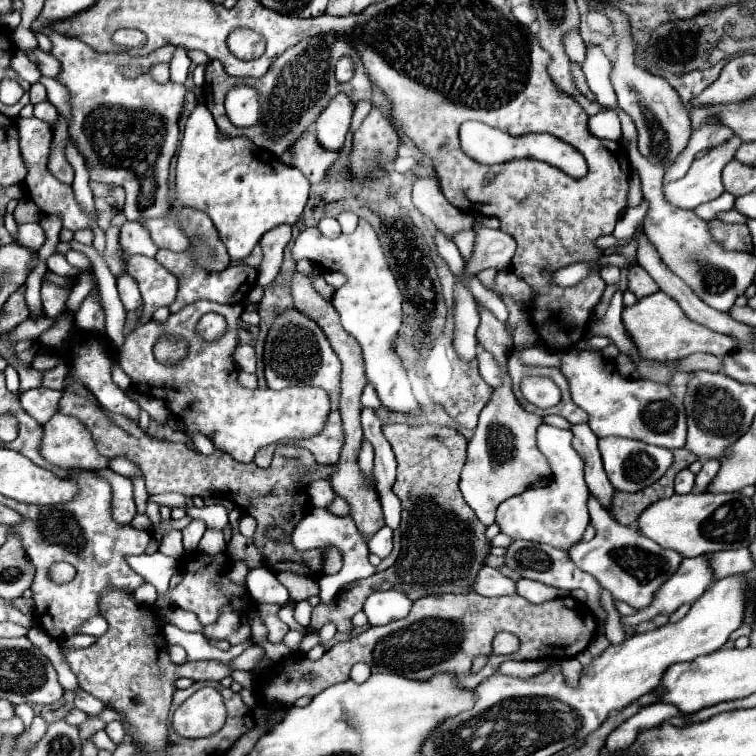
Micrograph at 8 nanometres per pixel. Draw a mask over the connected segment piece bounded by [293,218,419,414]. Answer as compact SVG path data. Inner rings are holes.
M361 218L355 232L341 234L337 238L323 236L315 226L307 228L299 234L293 246L293 256L305 256L317 266L335 268L337 272L347 276L347 282L335 290L331 302L337 314L341 316L343 330L351 334L363 348L367 380L375 386L381 404L387 406L389 410L409 414L419 412L419 404L411 392L407 370L403 368L401 358L393 350L393 340L401 328L403 296L397 288L397 280L389 270L387 256L371 224Z

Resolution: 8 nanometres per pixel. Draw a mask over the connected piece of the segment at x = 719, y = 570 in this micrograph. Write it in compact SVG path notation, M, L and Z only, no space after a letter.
M747 548L715 552L715 554L707 554L707 558L709 558L711 566L713 566L715 580L727 578L731 574L739 574L739 572L749 572L749 570L755 568L755 562L753 562Z

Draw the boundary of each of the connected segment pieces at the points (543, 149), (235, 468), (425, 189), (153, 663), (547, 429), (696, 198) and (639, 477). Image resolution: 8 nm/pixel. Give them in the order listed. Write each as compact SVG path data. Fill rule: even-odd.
M465 122L461 126L461 148L467 156L471 156L477 162L483 164L503 164L515 158L535 158L535 160L543 160L547 164L553 164L557 168L561 168L563 172L567 172L573 178L583 178L583 174L587 174L587 164L581 162L581 154L569 146L567 142L551 136L551 134L539 134L539 132L531 132L525 136L511 136L503 130L479 124L479 122Z
M69 380L67 390L63 392L59 412L67 416L75 416L79 422L87 426L91 432L95 446L99 454L107 458L127 458L133 462L145 476L147 492L149 494L163 494L163 492L181 492L185 496L201 496L209 498L209 494L219 494L231 502L235 502L241 510L251 514L257 520L257 532L253 536L253 544L261 550L265 566L273 572L295 572L305 576L321 576L323 574L323 550L305 550L299 552L291 546L289 534L293 526L311 512L311 502L307 498L307 486L319 478L329 480L335 472L335 466L323 466L317 464L315 458L295 446L279 446L273 458L273 464L263 470L257 464L241 464L235 462L227 452L215 450L213 454L205 456L183 442L167 442L159 440L155 436L149 436L141 430L137 420L131 420L121 414L111 414L99 408L99 402L95 402L95 396L81 384L73 384ZM267 526L281 526L285 530L283 542L271 542L265 536Z
M417 178L413 184L413 204L427 216L441 232L453 238L455 232L471 228L471 214L455 210L441 192L437 178Z
M107 590L99 602L101 614L109 622L107 634L97 638L89 648L63 652L63 658L69 662L69 668L75 672L79 686L91 696L103 700L109 708L123 714L125 726L131 732L133 740L143 746L143 752L159 752L167 746L167 714L171 706L171 696L175 692L173 682L181 676L191 680L223 680L235 670L253 670L265 650L259 646L247 648L231 666L219 662L187 662L177 666L169 660L165 652L165 636L157 622L157 612L149 606L137 604L133 594Z
M549 424L539 426L537 444L551 464L553 480L547 486L525 490L523 494L505 500L497 508L495 522L501 528L501 532L507 534L509 538L543 542L561 550L571 548L583 538L585 528L589 524L589 512L587 512L589 490L583 480L583 460L579 454L575 454L575 448L571 446L571 438L573 434L569 430L561 430Z
M733 136L731 140L727 140L727 142L723 142L723 144L715 146L715 148L711 148L703 158L695 158L693 164L691 164L691 168L689 168L689 172L687 172L683 178L679 178L679 180L669 182L669 184L663 186L665 198L667 198L673 206L677 206L677 208L693 210L693 208L697 208L699 204L705 204L705 202L717 198L719 194L723 194L725 188L723 188L723 180L721 180L721 170L727 166L727 162L731 162L731 160L735 158L735 150L737 150L741 144L743 144L743 140L741 140L739 136Z
M615 436L599 438L599 450L603 456L603 464L605 464L609 482L613 484L613 488L623 490L623 492L639 492L639 490L651 486L673 464L671 450L653 446L653 444L645 444L639 440L629 440L629 438L615 438Z

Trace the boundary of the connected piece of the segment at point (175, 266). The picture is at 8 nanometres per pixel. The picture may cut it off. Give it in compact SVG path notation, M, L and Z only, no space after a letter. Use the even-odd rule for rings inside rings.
M159 250L157 252L157 262L161 266L165 266L169 272L173 272L179 278L179 292L175 302L169 306L171 312L181 310L183 306L187 306L189 302L197 302L197 300L211 300L211 302L243 302L245 296L249 294L251 286L255 286L257 280L257 270L245 264L237 264L237 266L229 266L223 272L207 272L201 270L193 264L191 258L191 250L185 252L171 252L171 250Z

